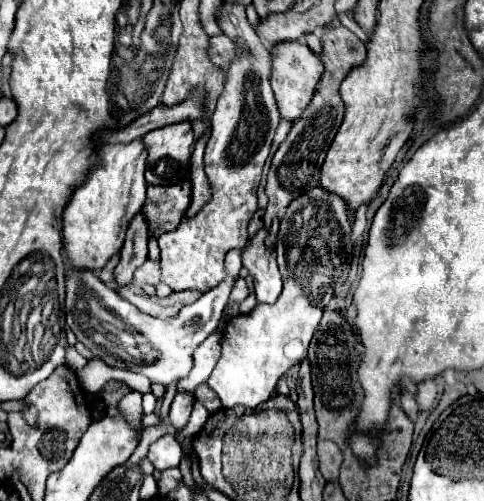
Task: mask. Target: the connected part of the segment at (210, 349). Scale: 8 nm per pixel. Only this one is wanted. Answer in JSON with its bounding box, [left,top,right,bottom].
[177,330,222,394]

